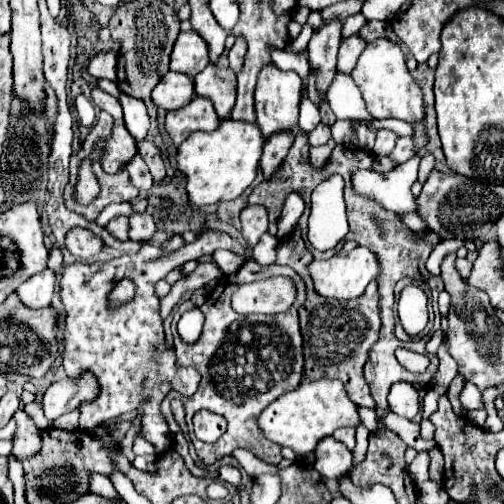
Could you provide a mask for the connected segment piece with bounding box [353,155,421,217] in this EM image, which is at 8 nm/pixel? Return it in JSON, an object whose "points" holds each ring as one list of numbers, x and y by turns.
{"points":[[419,155,409,159,407,163,395,167,385,175,375,175,375,171,357,169,353,173,353,185,359,195,367,195,381,203,385,209,395,211,397,215,417,213,415,197,411,195,411,185,417,181,417,167]]}

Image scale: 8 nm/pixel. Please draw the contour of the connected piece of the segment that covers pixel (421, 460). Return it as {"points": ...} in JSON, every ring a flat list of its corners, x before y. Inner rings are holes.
{"points":[[417,453,417,457,413,459,413,463,407,467,409,477,411,477,415,483,427,481,427,479,429,479,429,475,427,475,427,465,429,465,429,455,427,455,427,453]]}

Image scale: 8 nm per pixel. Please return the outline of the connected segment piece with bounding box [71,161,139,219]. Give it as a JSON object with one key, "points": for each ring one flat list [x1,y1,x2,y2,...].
{"points":[[93,161,93,171,99,179,101,185,101,193,97,195,97,199,85,207,71,207,73,211,85,215,87,219,97,219,97,215,111,203,123,203,123,201,133,201,139,195,139,189,135,189,129,181,129,173,127,169,121,169,115,175,107,175,101,169,99,161]]}

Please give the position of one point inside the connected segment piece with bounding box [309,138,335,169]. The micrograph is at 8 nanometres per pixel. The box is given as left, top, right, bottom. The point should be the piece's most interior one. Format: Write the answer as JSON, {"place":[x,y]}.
{"place":[317,155]}

